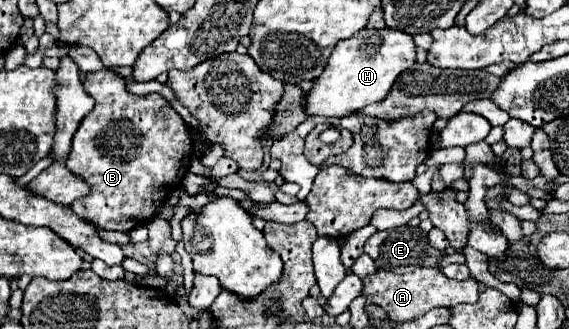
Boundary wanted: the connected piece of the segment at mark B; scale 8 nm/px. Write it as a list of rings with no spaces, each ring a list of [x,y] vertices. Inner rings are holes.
[[[107,68],[89,74],[83,88],[95,100],[95,108],[73,136],[73,150],[65,166],[85,180],[91,192],[83,200],[75,200],[71,210],[101,230],[131,232],[157,216],[161,204],[189,172],[193,156],[189,130],[163,96],[129,94],[125,80]]]

